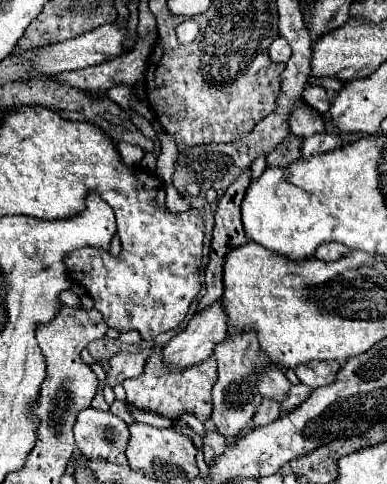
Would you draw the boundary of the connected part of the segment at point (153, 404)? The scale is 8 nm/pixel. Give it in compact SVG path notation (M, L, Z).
M156 349L144 365L144 371L140 377L127 379L121 383L126 399L130 405L152 411L158 415L164 415L168 419L178 419L182 413L192 413L196 415L202 423L210 419L212 413L212 387L216 383L216 359L214 355L184 369L172 369L170 365L164 363L162 359L162 349Z

